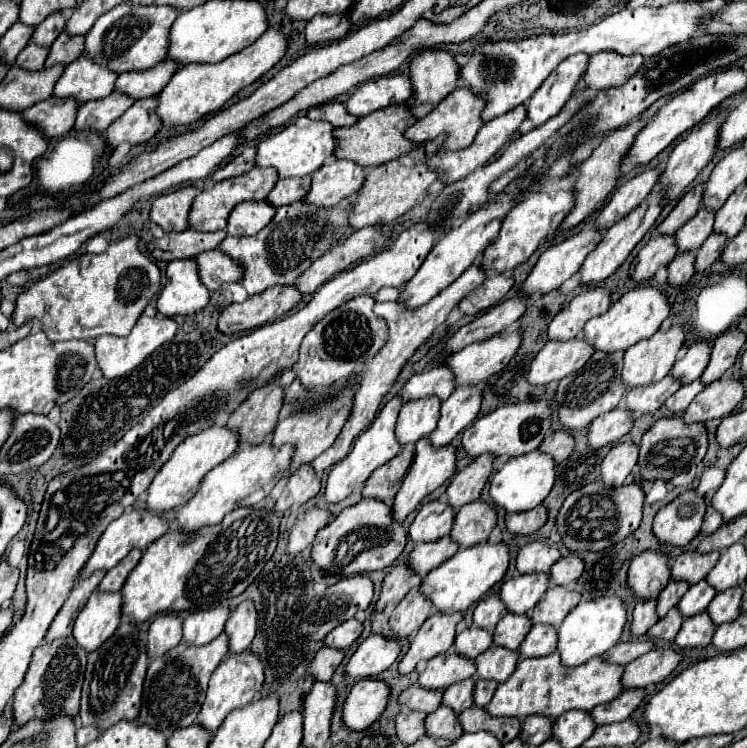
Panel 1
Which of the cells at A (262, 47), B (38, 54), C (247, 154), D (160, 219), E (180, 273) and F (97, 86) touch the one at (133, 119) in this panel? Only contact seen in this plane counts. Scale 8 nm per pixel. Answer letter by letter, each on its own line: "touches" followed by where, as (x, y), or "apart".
A: touches (156, 111)
B: apart
C: apart
D: apart
E: apart
F: apart

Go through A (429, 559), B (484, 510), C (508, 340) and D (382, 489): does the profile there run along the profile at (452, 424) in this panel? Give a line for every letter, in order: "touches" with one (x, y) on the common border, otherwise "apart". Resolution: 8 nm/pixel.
A: apart
B: apart
C: touches (471, 383)
D: apart

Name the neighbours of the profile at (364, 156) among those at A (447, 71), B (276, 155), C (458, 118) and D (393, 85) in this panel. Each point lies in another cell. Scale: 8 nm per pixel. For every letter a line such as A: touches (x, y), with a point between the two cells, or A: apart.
A: touches (410, 112)
B: touches (334, 142)
C: touches (405, 135)
D: touches (381, 108)

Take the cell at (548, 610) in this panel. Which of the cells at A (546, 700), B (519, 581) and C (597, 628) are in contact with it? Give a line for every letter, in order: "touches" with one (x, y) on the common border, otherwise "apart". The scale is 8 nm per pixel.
A: apart
B: touches (539, 599)
C: touches (569, 612)

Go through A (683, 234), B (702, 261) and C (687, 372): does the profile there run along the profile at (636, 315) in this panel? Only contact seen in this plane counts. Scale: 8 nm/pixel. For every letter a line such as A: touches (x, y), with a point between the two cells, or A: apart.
A: apart
B: apart
C: apart

